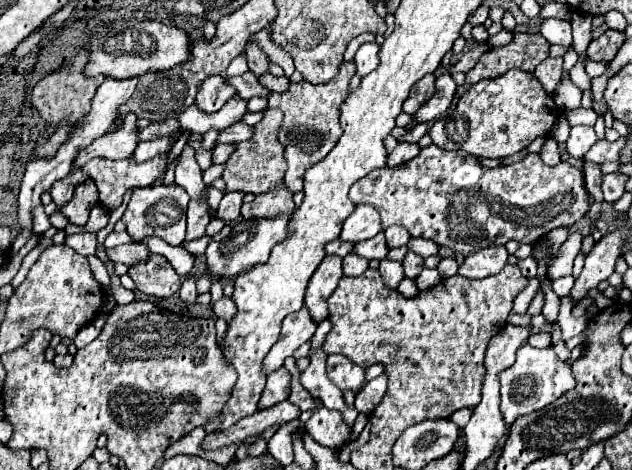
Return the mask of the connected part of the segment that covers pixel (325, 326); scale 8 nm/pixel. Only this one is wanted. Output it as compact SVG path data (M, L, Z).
M326 318L318 324L312 340L310 340L310 366L304 370L304 374L300 375L302 386L310 392L312 398L322 400L322 404L326 408L338 410L344 418L344 422L352 428L354 420L358 416L356 408L348 408L344 404L342 392L340 388L336 388L330 378L326 376L326 352L324 352L324 340L328 336L328 332L332 330L332 322Z

